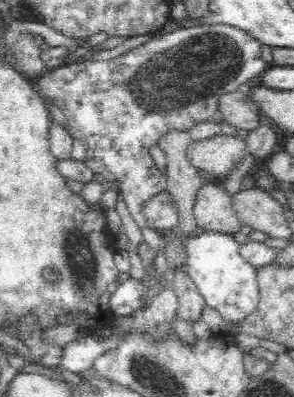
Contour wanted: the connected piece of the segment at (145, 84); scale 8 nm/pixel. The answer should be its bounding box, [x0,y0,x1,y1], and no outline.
[38,24,267,314]

